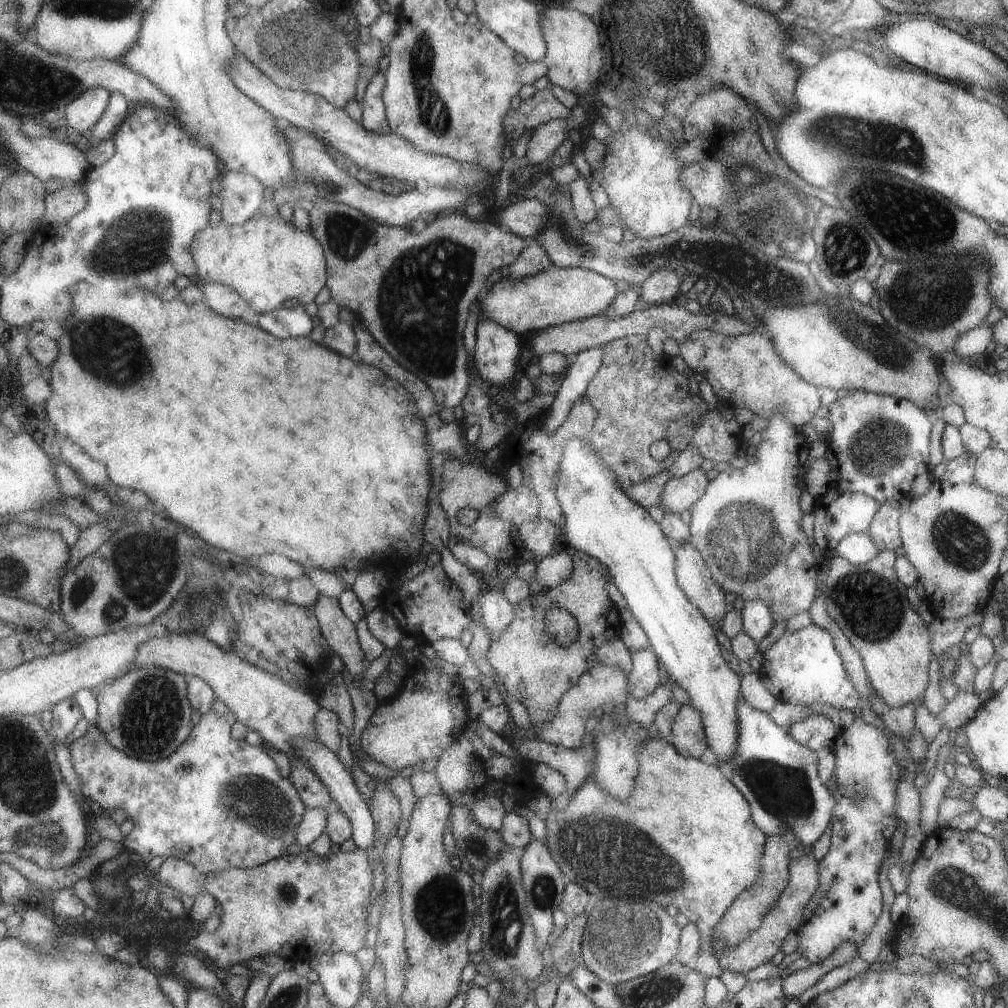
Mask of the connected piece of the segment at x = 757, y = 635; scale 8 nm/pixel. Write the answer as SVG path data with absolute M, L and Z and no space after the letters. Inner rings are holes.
M760 599L745 601L741 617L743 620L742 632L757 643L761 642L775 624L770 609Z

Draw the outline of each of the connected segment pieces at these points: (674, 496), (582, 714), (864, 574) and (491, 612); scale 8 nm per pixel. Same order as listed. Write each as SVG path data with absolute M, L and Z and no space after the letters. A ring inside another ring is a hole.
M694 469L681 477L672 477L661 490L657 502L664 509L675 513L689 510L706 492L710 478L702 469Z
M600 662L589 671L584 672L578 682L570 687L560 699L556 716L542 726L535 726L537 738L551 745L560 745L569 749L578 748L584 736L584 724L596 708L604 707L608 710L617 704L624 704L628 698L626 690L627 678L618 667L611 667Z
M890 549L880 551L876 558L858 566L850 564L850 562L840 557L831 556L829 569L823 580L825 603L827 604L828 614L838 623L842 632L846 634L852 646L861 656L867 680L873 690L892 708L897 709L905 705L914 707L916 729L921 732L928 747L941 729L947 728L952 735L958 732L958 729L974 718L983 703L977 693L959 692L938 715L934 716L926 709L924 692L928 688L928 681L931 676L928 665L934 658L931 649L929 625L919 611L914 611L908 602L908 598L906 598L907 588L904 588L904 585L898 580L894 570L895 560L896 551Z
M483 590L479 598L479 609L492 639L500 637L514 618L513 606L503 591Z

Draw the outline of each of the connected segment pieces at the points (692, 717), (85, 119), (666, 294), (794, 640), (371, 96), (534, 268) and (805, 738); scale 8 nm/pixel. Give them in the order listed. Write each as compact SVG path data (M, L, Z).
M690 704L680 706L667 741L683 757L700 759L703 752L709 748L705 739L701 712Z
M103 86L89 88L67 106L68 124L80 133L92 130L105 115L112 93Z
M661 268L637 286L638 305L644 308L675 302L681 296L679 288L680 280L675 271Z
M817 624L795 633L786 630L776 643L763 652L762 668L757 673L768 692L778 701L808 706L820 703L834 711L847 709L858 712L861 702L859 692L843 667L831 634Z
M380 71L370 83L364 100L360 103L363 109L361 123L370 132L382 133L383 135L393 133L389 121L389 105L385 101L386 87L387 74Z
M536 238L527 240L521 256L507 269L503 269L503 278L521 279L546 269L550 265L549 254L545 246Z
M810 715L804 720L795 722L787 729L794 740L813 751L832 746L832 740L839 733L835 717L830 715Z

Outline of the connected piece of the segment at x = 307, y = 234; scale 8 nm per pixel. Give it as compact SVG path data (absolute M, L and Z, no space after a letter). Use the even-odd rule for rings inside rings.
M258 212L243 225L231 225L226 221L211 224L193 242L193 252L199 266L200 280L222 283L237 290L258 315L272 312L292 299L298 299L302 305L310 304L329 283L327 254L313 229L306 231L297 227L293 220L286 222L280 215L270 218Z

